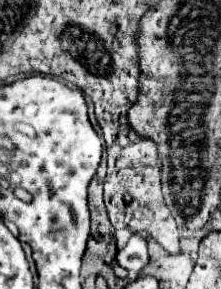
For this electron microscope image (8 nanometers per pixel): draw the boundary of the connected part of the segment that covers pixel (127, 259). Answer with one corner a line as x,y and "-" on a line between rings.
131,235
131,239
125,243
125,247
121,247
117,251
115,261
131,271
131,273
139,273
147,261
149,261
149,253
147,253
147,241
141,235

